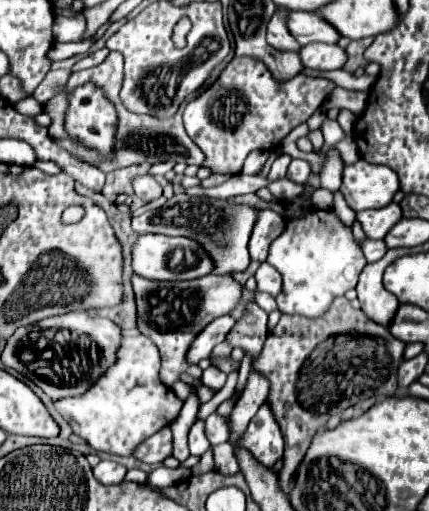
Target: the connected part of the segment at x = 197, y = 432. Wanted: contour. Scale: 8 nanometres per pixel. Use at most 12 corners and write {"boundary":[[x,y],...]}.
{"boundary":[[204,420],[194,422],[188,434],[190,454],[202,456],[210,448]]}

